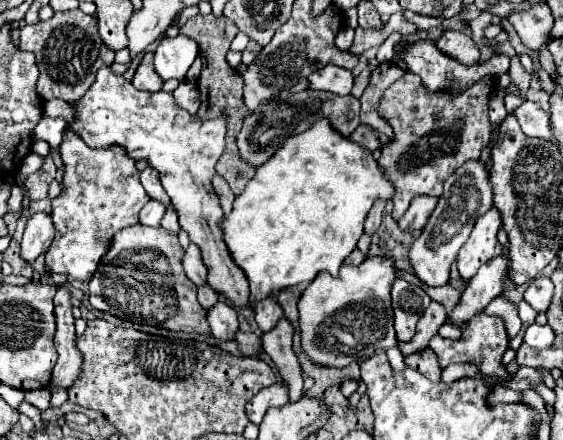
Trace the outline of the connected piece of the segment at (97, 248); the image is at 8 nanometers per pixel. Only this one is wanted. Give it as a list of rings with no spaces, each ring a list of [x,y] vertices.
[[[67,128],[57,150],[65,164],[65,192],[53,200],[51,214],[57,232],[51,248],[45,252],[45,272],[89,282],[107,254],[113,236],[127,226],[139,224],[139,212],[151,198],[141,186],[137,160],[129,158],[125,148],[89,148],[79,134]]]

